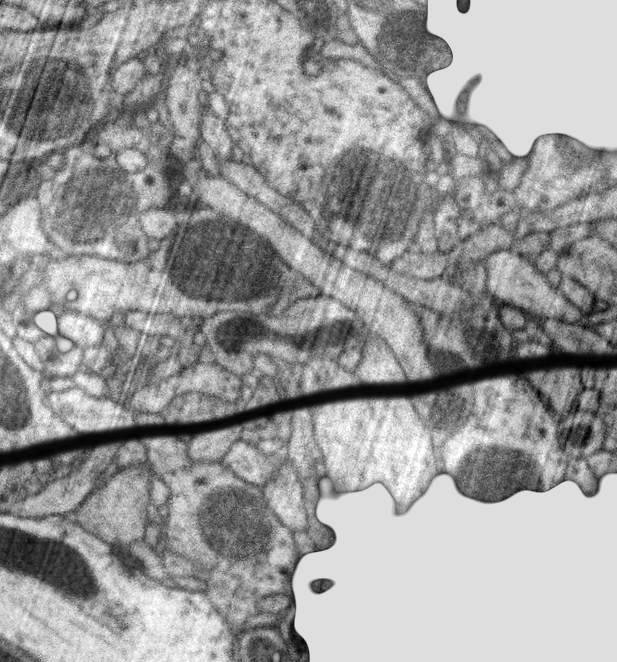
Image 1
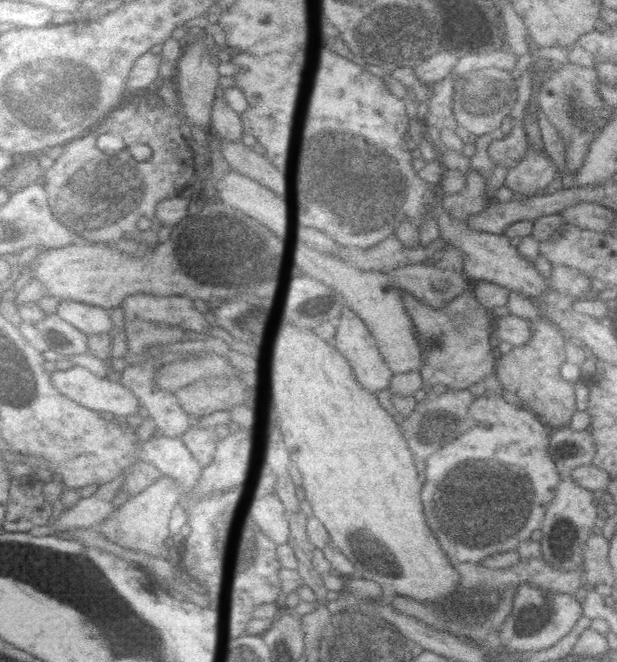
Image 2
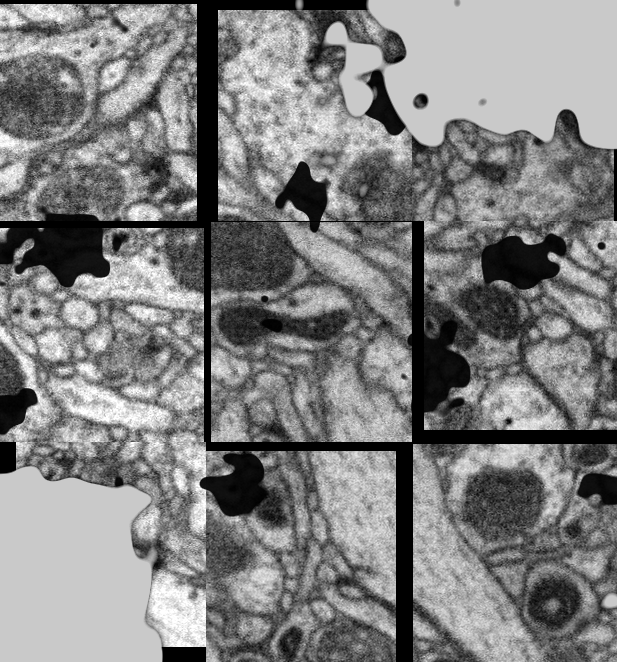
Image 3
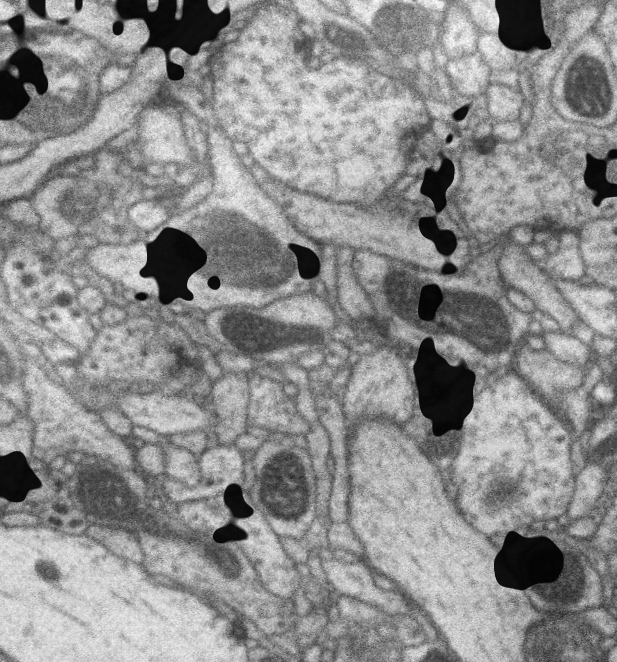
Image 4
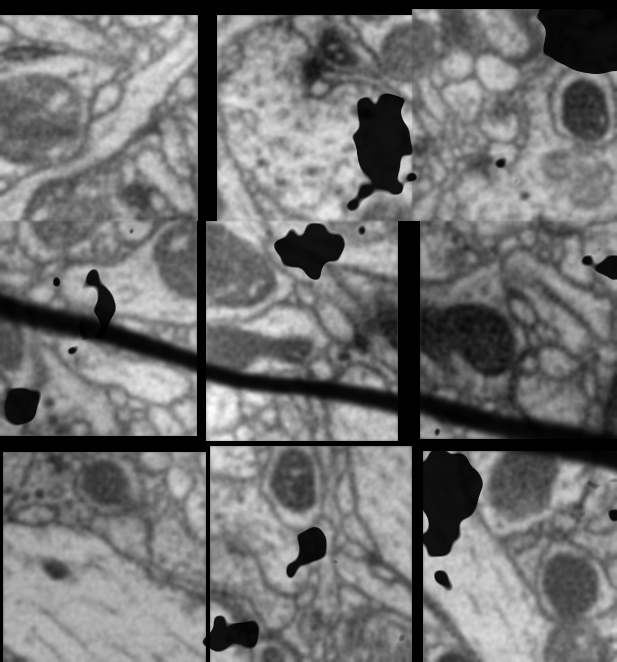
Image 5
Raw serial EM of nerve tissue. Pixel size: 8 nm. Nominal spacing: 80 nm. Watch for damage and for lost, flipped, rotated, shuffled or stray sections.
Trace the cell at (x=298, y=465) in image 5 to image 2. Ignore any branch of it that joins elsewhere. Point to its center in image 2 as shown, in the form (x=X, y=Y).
(x=272, y=514)

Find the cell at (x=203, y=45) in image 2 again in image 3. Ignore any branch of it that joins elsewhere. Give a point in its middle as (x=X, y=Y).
(x=173, y=102)

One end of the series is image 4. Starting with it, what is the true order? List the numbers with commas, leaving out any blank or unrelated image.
4, 5, 3, 1, 2

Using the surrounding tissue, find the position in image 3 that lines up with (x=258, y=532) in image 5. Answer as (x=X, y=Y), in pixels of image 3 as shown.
(x=233, y=551)

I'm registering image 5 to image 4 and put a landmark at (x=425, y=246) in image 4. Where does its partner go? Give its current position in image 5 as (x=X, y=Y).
(x=429, y=257)

